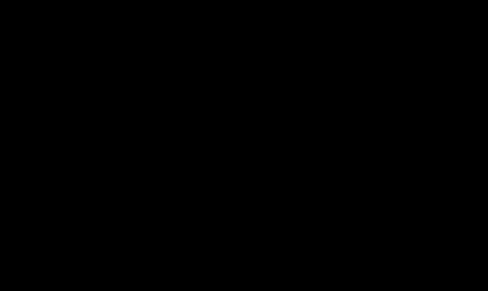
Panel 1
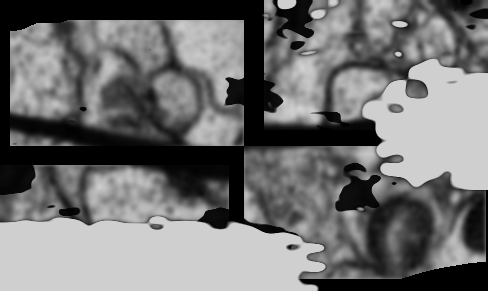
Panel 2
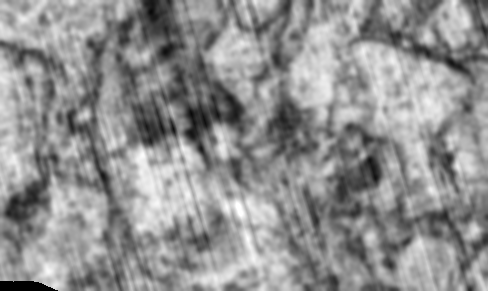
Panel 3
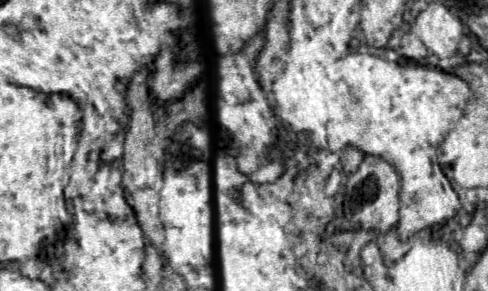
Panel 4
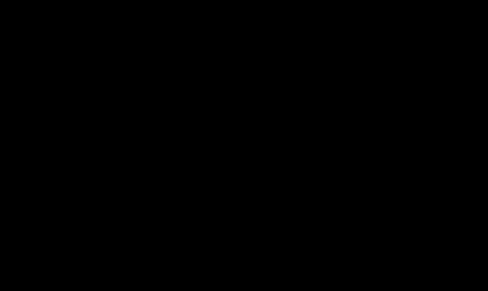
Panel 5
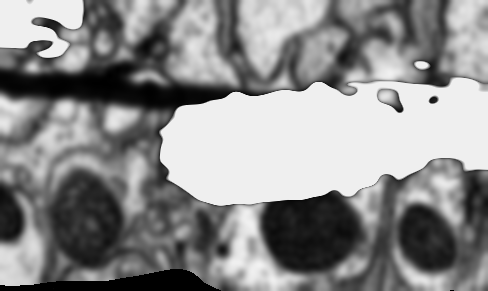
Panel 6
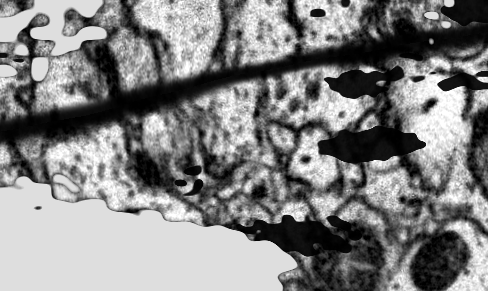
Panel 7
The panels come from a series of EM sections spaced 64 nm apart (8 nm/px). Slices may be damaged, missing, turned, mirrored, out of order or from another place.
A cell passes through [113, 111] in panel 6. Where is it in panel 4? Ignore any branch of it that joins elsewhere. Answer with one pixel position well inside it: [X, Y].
[372, 195]

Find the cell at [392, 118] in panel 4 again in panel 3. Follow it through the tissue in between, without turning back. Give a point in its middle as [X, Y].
[412, 97]

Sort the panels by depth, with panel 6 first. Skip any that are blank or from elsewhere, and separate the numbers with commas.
6, 7, 2, 3, 4

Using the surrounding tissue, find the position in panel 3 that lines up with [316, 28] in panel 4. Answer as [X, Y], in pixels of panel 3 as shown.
[334, 9]

